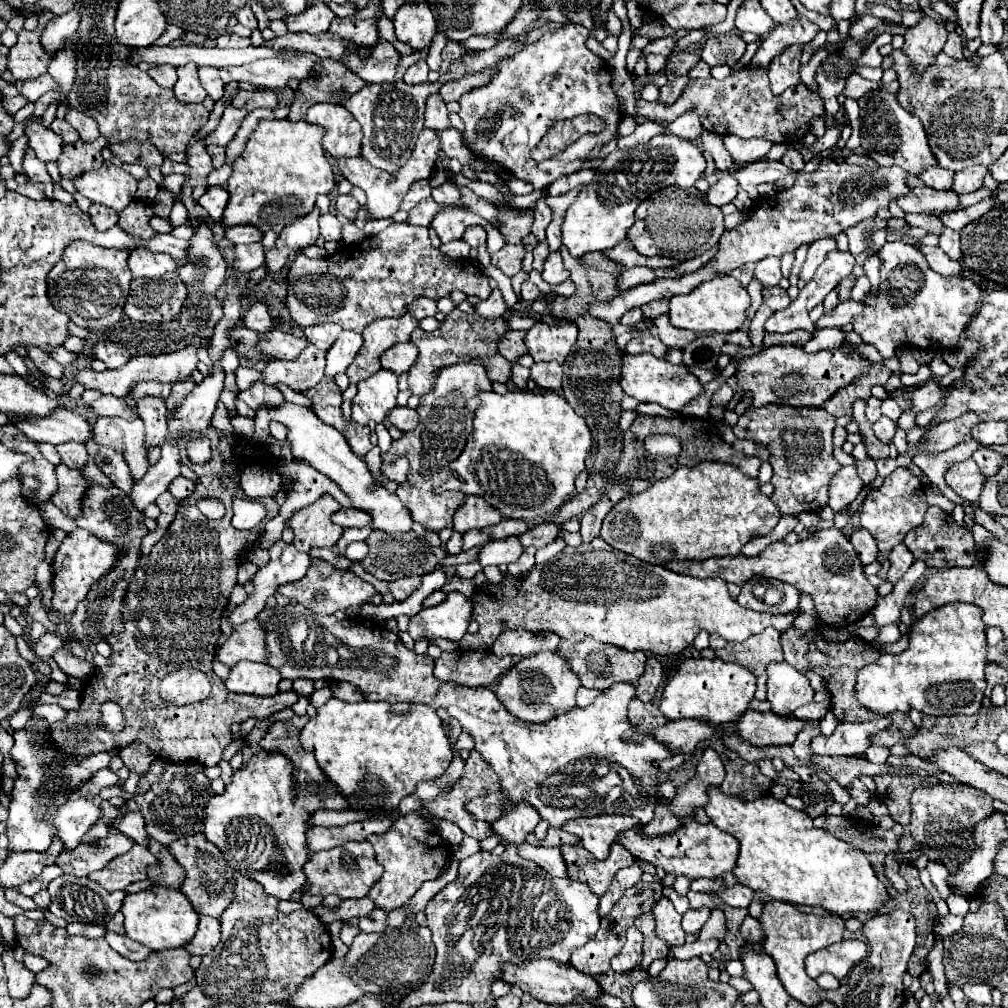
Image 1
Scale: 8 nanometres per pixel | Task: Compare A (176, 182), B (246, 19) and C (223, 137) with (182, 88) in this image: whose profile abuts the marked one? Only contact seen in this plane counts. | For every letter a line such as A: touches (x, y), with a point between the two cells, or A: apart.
A: apart
B: apart
C: apart

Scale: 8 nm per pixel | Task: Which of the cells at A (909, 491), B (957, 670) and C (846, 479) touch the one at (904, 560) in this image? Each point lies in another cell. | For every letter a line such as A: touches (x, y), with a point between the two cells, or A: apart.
A: touches (894, 547)
B: apart
C: apart

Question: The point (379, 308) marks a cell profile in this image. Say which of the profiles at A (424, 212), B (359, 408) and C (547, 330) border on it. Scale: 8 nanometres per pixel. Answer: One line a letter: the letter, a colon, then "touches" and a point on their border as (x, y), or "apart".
A: touches (415, 224)
B: apart
C: apart

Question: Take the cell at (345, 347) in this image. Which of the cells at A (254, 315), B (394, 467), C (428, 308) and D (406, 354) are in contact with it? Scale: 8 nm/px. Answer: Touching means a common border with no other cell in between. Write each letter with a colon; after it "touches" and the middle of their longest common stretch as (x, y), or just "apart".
A: apart
B: apart
C: apart
D: apart

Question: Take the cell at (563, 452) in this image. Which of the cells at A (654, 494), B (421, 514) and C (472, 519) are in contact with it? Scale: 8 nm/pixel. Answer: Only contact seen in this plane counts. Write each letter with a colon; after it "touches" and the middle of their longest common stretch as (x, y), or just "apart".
A: apart
B: touches (462, 450)
C: touches (487, 503)

